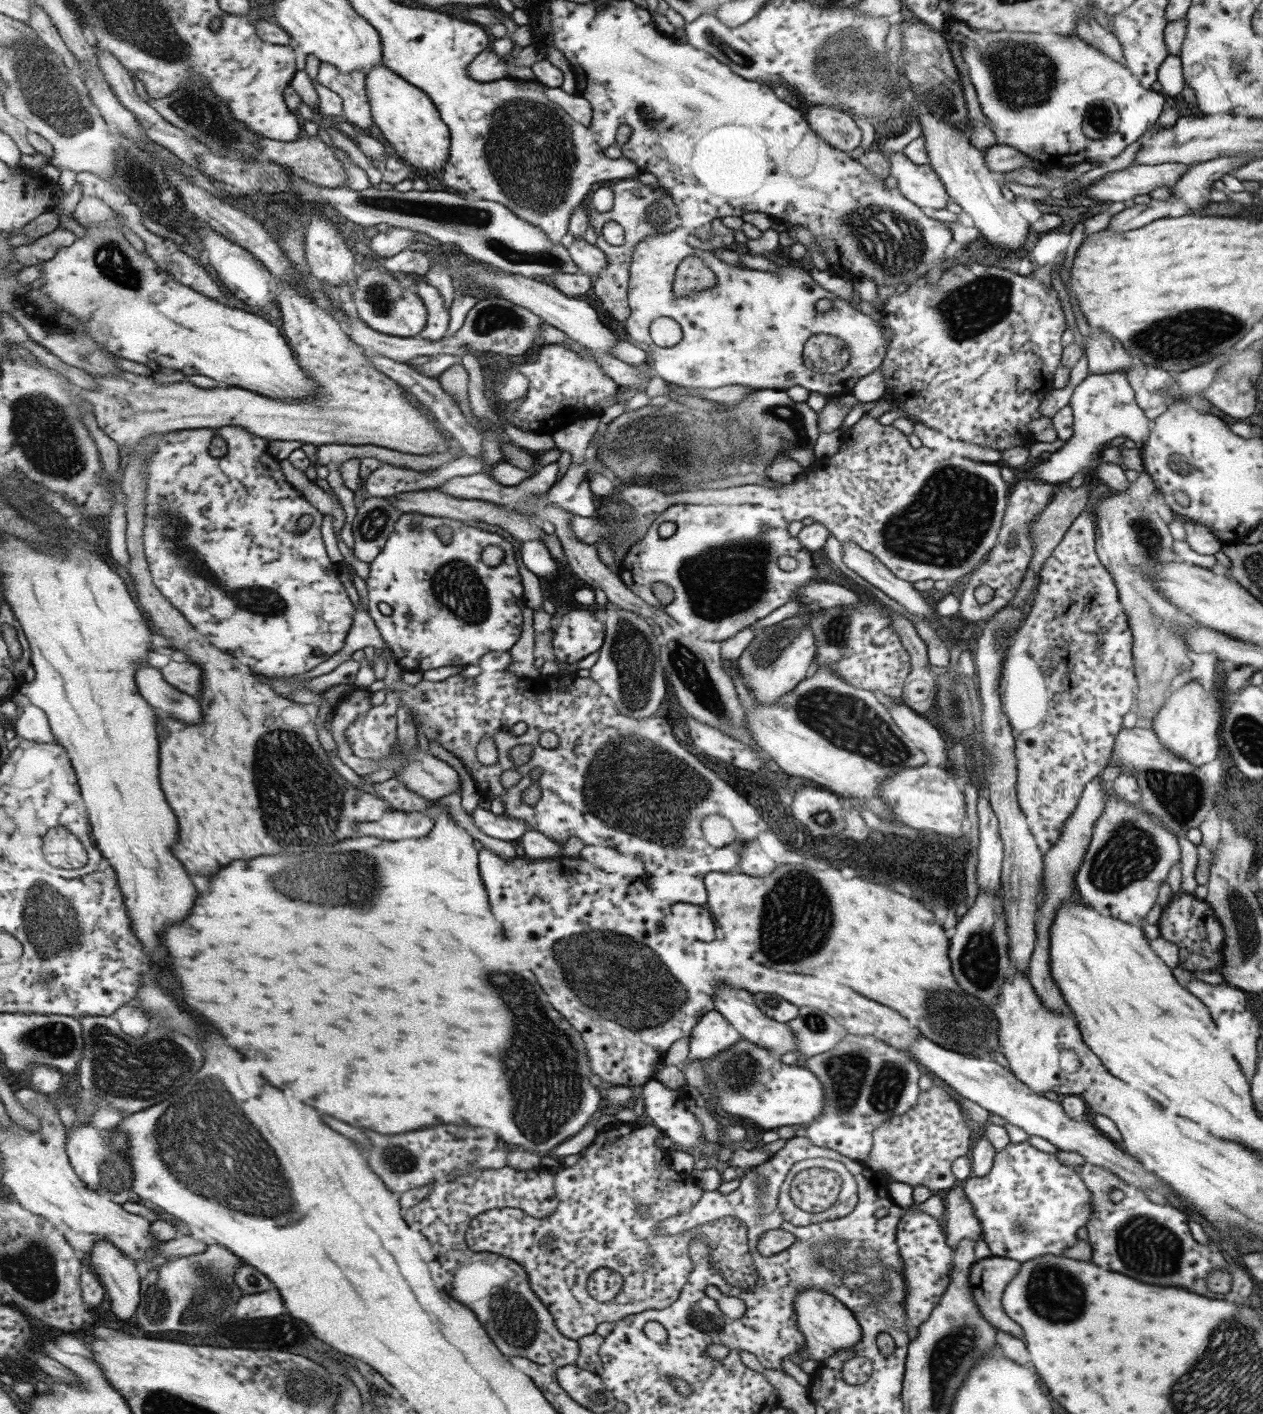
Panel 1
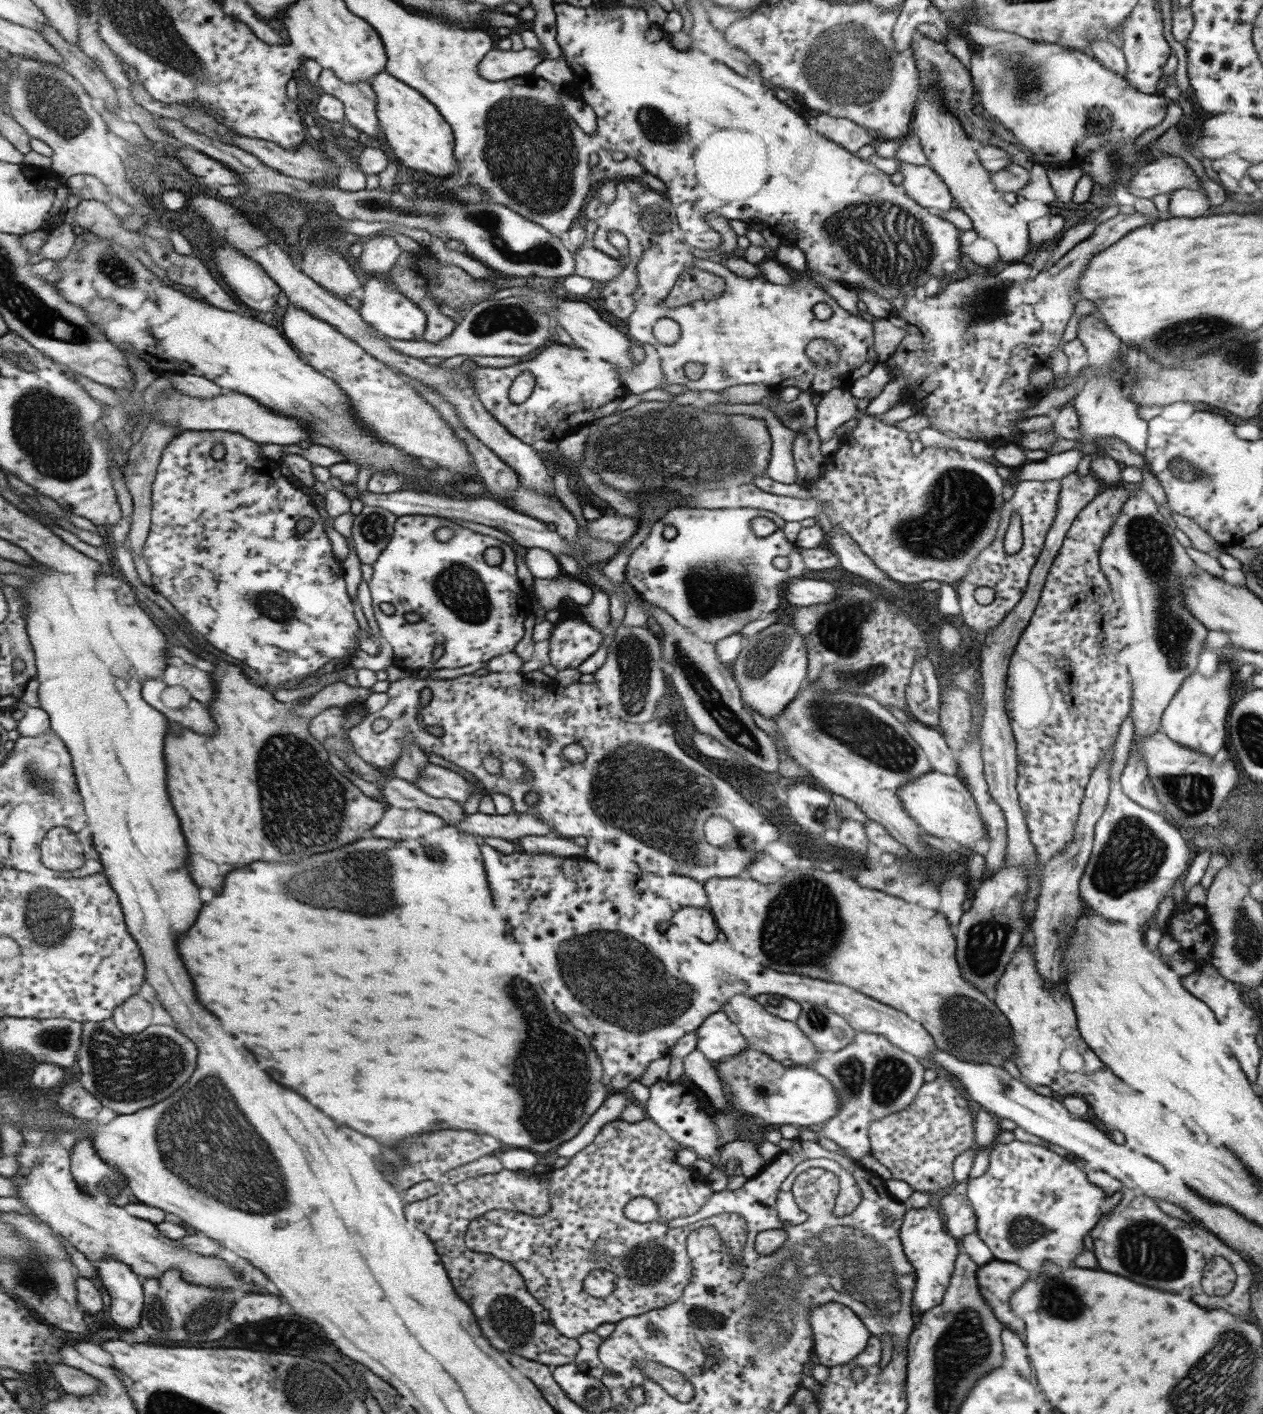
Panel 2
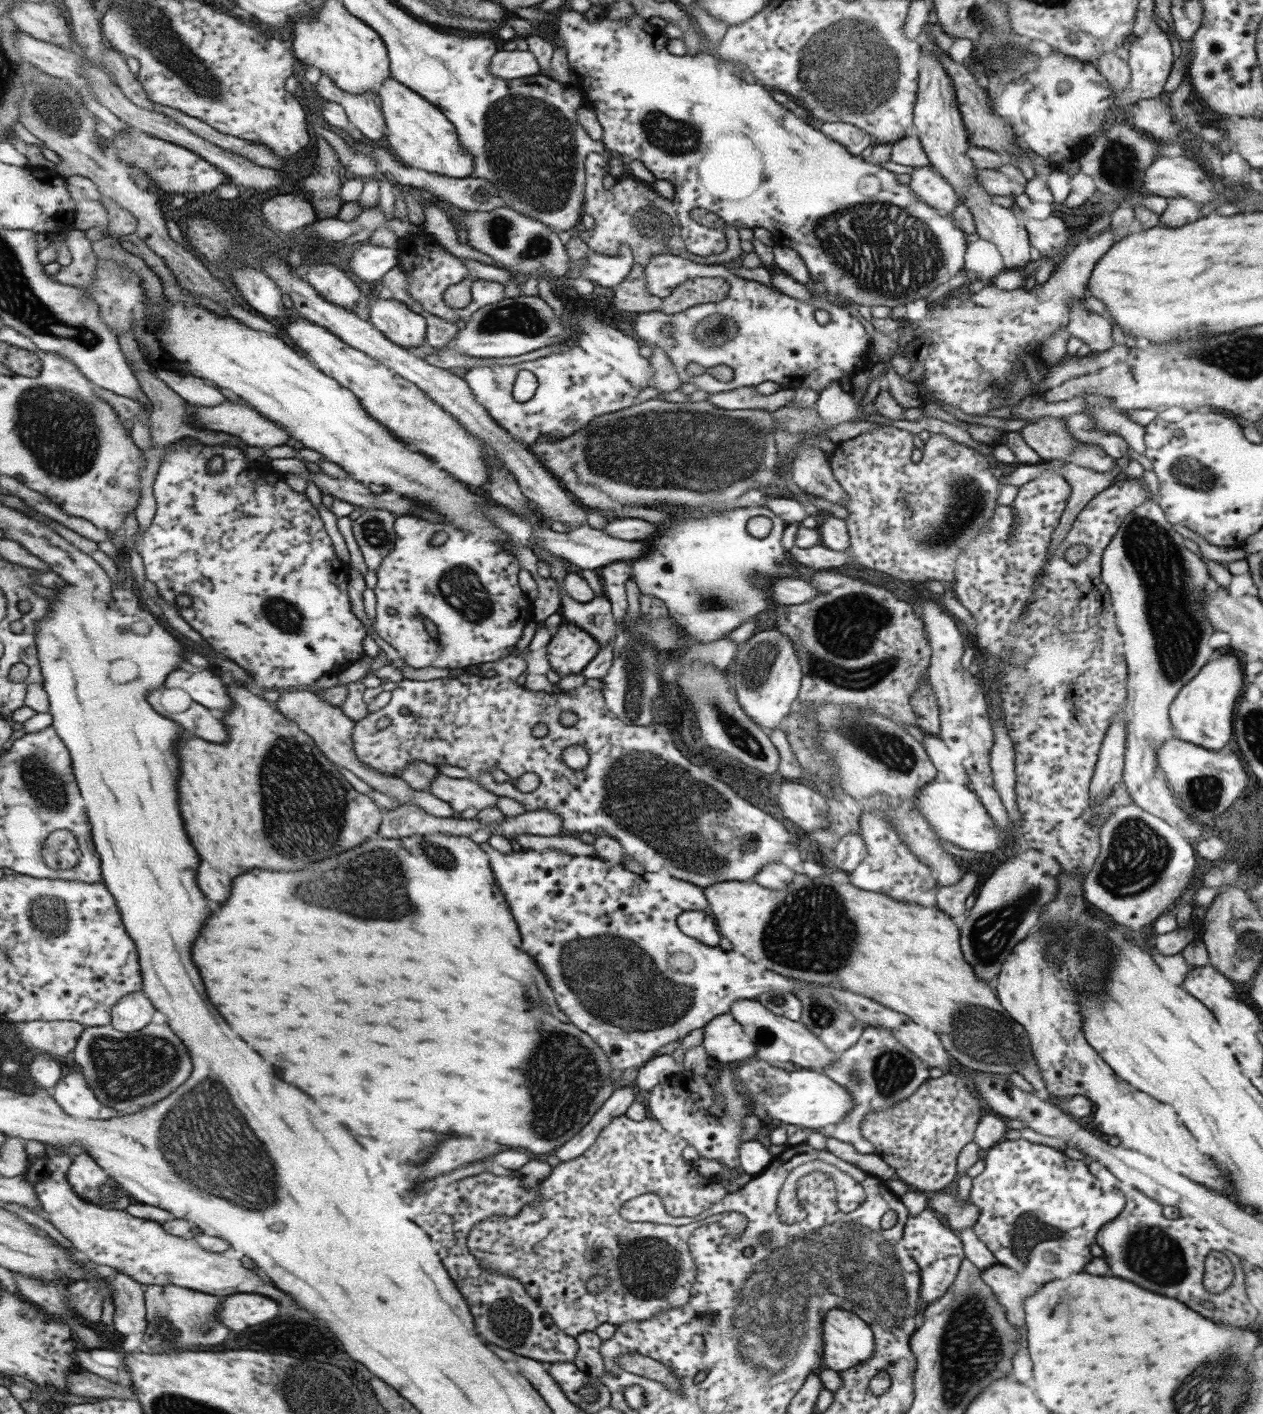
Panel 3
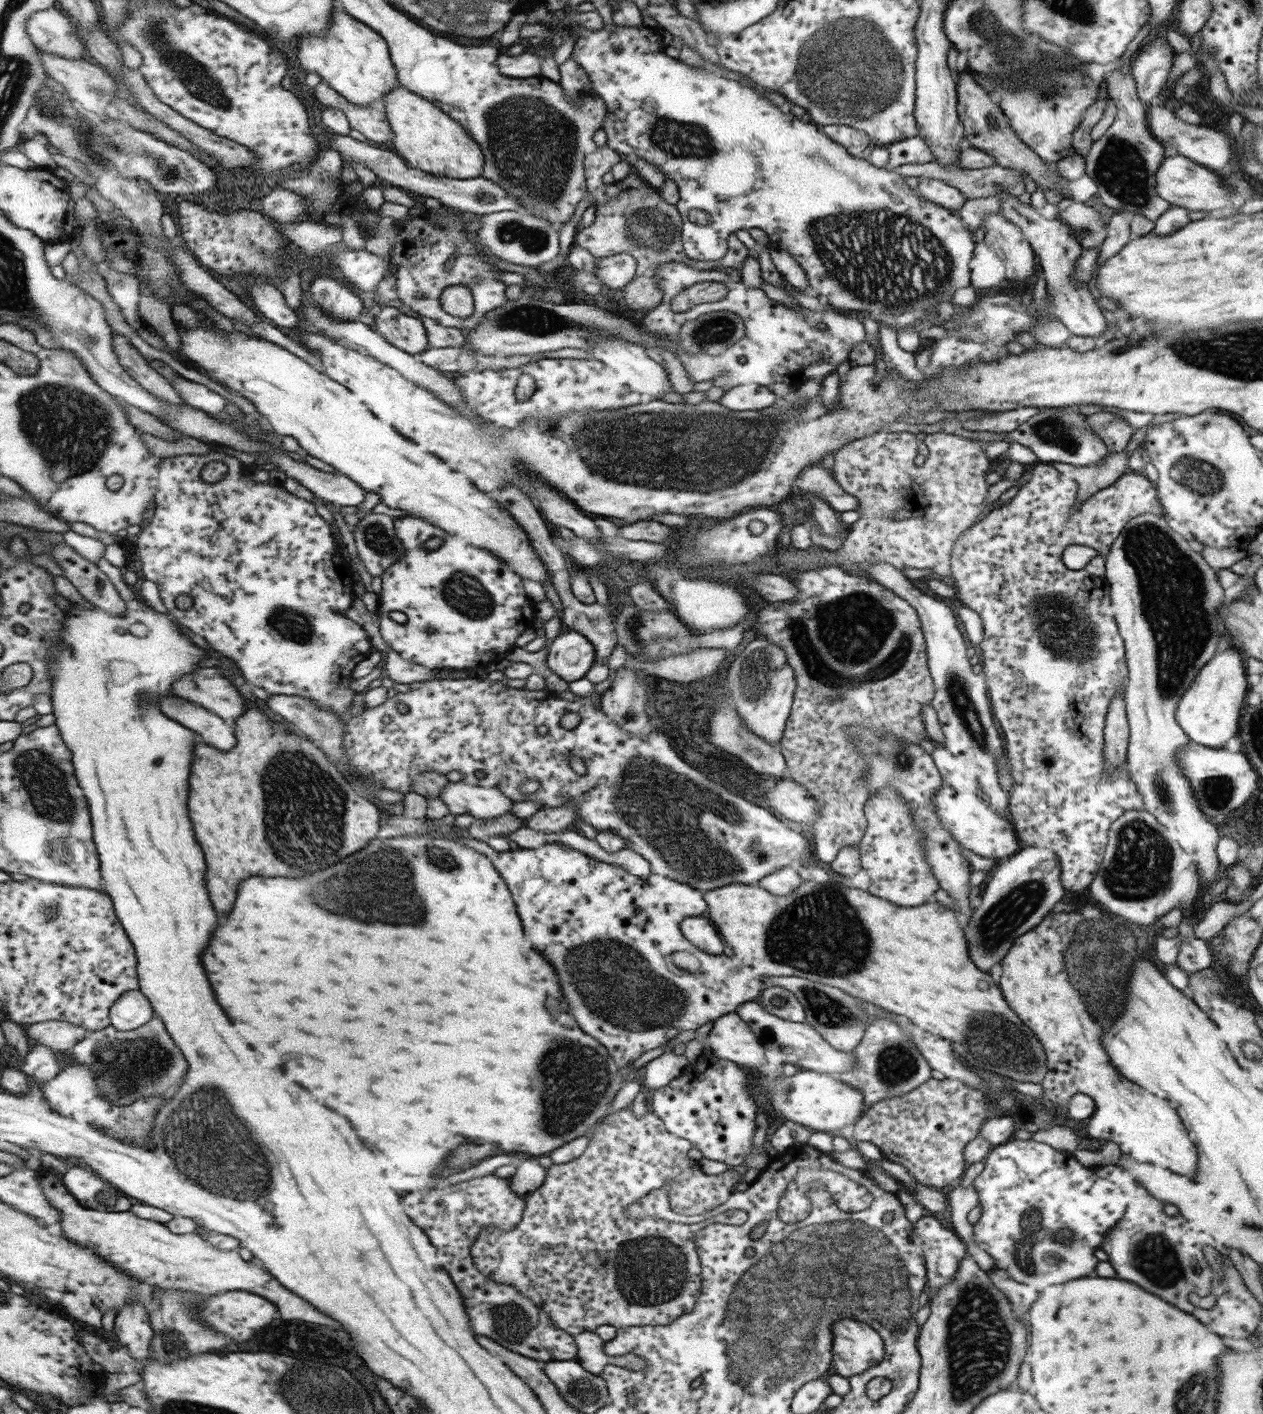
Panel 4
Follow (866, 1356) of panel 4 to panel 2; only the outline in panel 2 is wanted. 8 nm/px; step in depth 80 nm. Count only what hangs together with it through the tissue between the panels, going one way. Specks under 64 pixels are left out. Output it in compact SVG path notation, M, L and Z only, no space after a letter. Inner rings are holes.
M826 1302L816 1307L815 1305L808 1307L806 1320L812 1332L812 1353L815 1354L819 1364L826 1367L846 1364L865 1348L869 1331L849 1307L844 1307L838 1302Z

